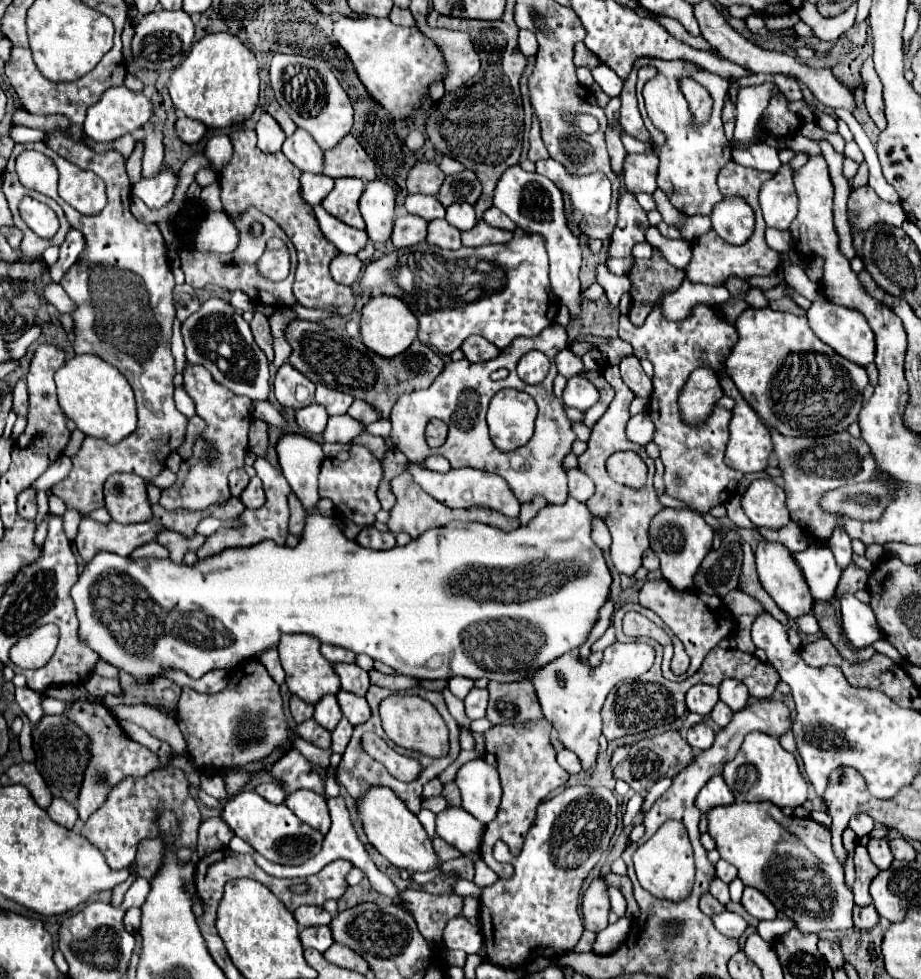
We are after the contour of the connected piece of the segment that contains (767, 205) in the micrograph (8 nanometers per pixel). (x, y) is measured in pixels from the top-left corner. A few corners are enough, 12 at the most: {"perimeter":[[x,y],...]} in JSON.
{"perimeter":[[782,165],[760,187],[768,227],[788,229],[798,213],[794,169]]}

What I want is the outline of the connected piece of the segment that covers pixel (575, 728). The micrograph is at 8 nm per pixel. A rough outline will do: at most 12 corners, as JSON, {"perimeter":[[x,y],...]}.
{"perimeter":[[616,641],[600,669],[568,651],[534,673],[544,717],[584,769],[614,685],[654,663],[648,643]]}

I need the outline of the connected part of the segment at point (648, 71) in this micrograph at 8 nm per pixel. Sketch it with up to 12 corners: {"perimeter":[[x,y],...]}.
{"perimeter":[[654,67],[638,69],[638,97],[642,95],[642,87],[648,79],[656,75]]}

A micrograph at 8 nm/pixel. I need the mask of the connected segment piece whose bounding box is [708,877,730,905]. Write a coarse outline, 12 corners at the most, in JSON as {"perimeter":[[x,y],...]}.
{"perimeter":[[718,877],[708,889],[722,905],[730,901],[728,885]]}

